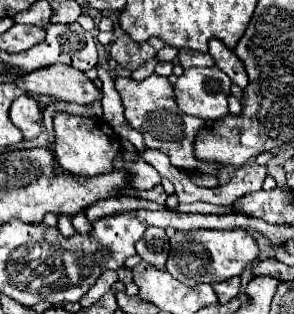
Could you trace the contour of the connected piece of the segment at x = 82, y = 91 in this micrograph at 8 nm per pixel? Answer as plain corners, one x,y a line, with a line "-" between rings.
54,64
30,72
22,76
18,86
30,94
54,96
58,100
76,104
92,104
104,98
102,88
94,86
94,82
84,72
66,64

